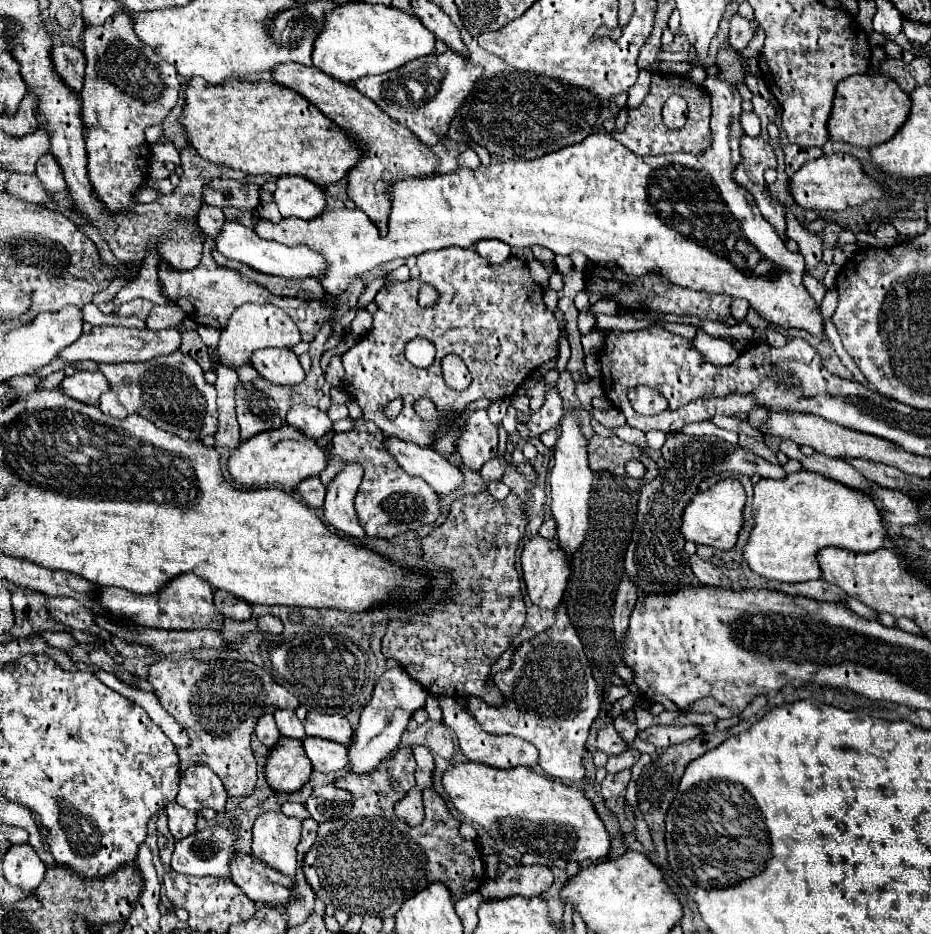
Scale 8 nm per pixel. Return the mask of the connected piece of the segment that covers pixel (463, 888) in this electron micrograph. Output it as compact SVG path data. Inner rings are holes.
M411 748L395 750L391 756L381 760L381 764L373 772L343 774L337 776L331 784L349 790L355 802L349 820L319 824L317 842L305 856L305 878L325 904L333 904L335 908L345 910L349 914L387 918L395 916L395 912L407 898L415 896L421 888L431 882L441 882L451 888L455 900L473 894L485 882L485 860L479 844L475 840L461 838L461 822L449 812L445 800L435 790L423 790L425 818L421 826L409 826L407 822L397 818L395 804L415 786L415 756Z

